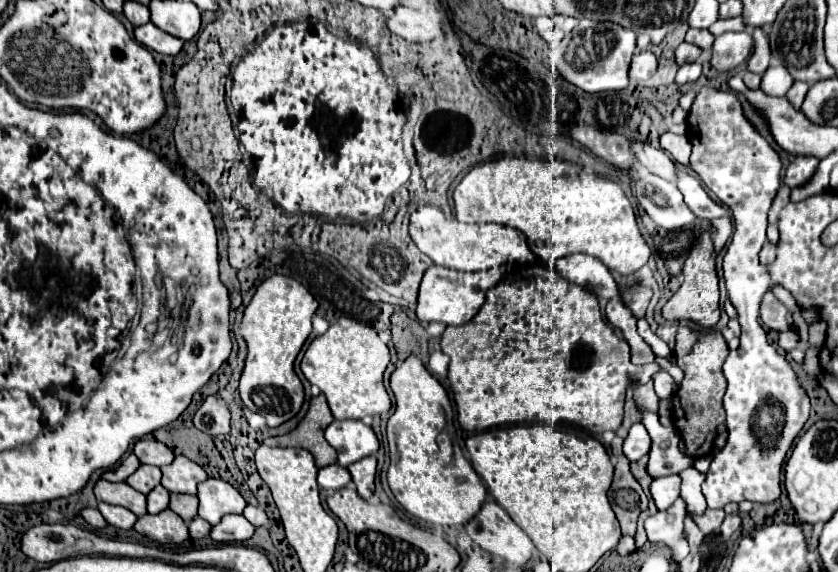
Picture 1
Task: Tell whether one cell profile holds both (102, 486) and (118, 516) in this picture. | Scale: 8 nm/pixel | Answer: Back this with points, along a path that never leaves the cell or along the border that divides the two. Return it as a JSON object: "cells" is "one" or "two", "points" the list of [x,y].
{"cells":"two","points":[[99,502],[106,502],[111,503],[112,505],[126,507],[126,509],[132,511],[132,513],[134,513],[134,515],[137,515],[139,518]]}

